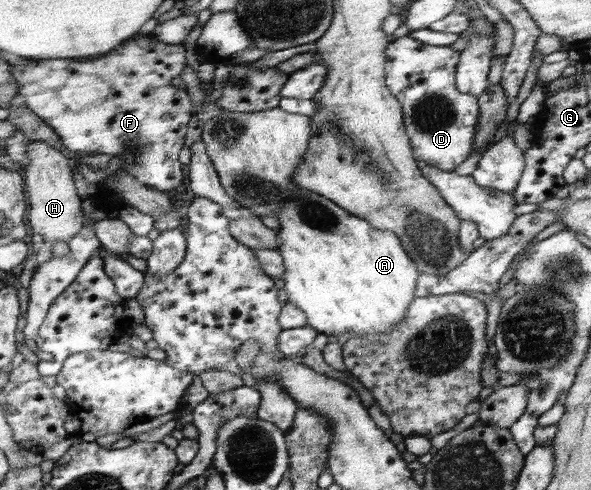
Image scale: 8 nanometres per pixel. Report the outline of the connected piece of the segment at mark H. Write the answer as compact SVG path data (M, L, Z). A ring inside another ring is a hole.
M33 141L27 145L25 177L27 180L27 197L30 202L30 225L35 234L43 237L43 244L37 251L37 264L53 258L52 247L58 241L68 242L82 232L87 217L82 213L82 200L75 190L71 169L73 161L61 154L59 150L41 142Z

